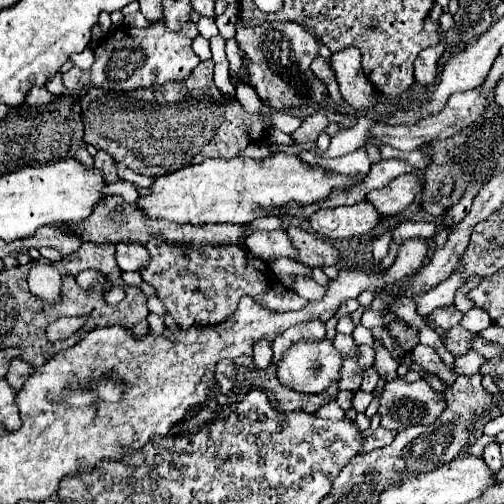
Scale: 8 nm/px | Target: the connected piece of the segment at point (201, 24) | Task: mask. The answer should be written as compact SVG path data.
M200 18L198 20L198 31L204 38L214 38L218 36L218 26L216 26L216 20L214 18Z

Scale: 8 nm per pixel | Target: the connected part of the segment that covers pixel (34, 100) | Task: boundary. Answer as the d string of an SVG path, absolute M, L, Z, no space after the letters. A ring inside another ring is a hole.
M32 88L32 90L28 92L24 104L28 104L28 106L40 106L40 104L48 104L48 102L52 102L54 98L56 98L56 96L50 94L46 88Z

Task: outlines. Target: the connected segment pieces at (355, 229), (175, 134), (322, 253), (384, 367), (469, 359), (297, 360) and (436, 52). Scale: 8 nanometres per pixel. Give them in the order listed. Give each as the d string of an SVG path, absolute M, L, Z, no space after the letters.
M360 202L354 206L338 206L328 210L318 210L310 216L310 224L316 232L328 238L352 238L362 236L376 228L382 216L374 210L370 202Z
M214 60L200 62L188 80L174 80L172 84L162 84L160 88L136 88L130 92L104 92L100 88L88 90L82 100L82 122L84 122L84 142L96 146L98 150L106 150L118 162L126 164L136 174L144 176L160 176L176 172L190 164L200 164L206 158L232 158L238 156L248 144L262 140L264 132L270 128L272 116L278 112L276 108L262 108L254 114L246 112L238 98L228 98L220 94L212 80Z
M290 226L288 236L292 240L292 244L298 248L298 262L304 262L308 266L338 266L340 264L340 252L324 238L318 238L302 228L294 228Z
M374 342L374 352L376 352L376 360L374 360L374 368L378 372L378 376L386 382L386 380L392 380L392 378L398 378L396 374L396 368L398 368L398 362L396 358L390 354L390 350L382 344L382 342Z
M470 350L468 354L456 358L456 372L462 376L474 376L480 372L480 366L484 362L484 356L480 356L476 350Z
M324 338L320 342L298 342L284 352L278 364L278 380L292 390L316 394L316 392L324 392L332 380L338 380L340 366L342 366L342 358L334 348L332 340Z
M440 40L438 46L424 48L414 62L414 76L420 84L432 84L436 78L436 64L444 52L444 42Z

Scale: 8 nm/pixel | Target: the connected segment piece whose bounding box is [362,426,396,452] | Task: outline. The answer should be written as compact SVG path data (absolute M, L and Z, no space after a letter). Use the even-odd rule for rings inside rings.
M376 428L376 432L372 432L370 436L366 436L366 442L364 442L364 448L362 452L370 452L370 450L376 450L376 448L384 448L388 446L392 440L394 440L396 432L392 430L386 430L386 428Z

